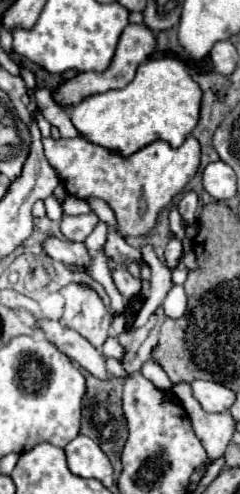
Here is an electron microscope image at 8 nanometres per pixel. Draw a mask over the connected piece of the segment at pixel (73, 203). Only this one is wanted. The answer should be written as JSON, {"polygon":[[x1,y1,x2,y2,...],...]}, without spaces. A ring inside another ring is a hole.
{"polygon":[[65,195,65,199,61,201,61,207,63,207,63,211,85,211,85,213,91,213,91,211,93,211,87,201,73,199,71,195,69,195,69,197]]}

